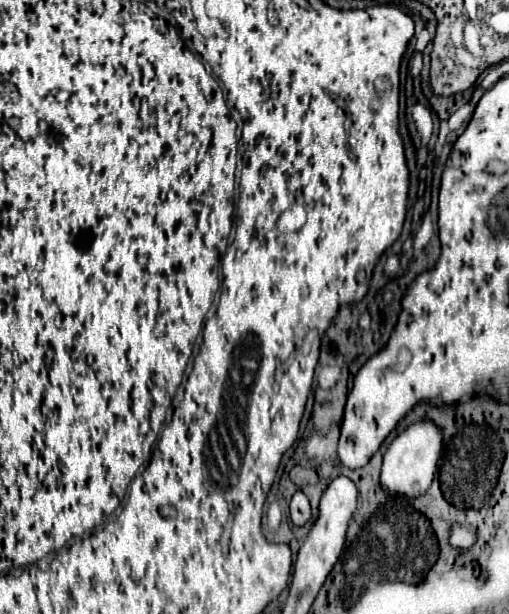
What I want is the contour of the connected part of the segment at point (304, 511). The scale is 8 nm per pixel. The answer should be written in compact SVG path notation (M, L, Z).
M296 490L296 494L292 496L292 502L290 502L290 518L294 522L294 526L304 526L312 516L312 510L310 510L310 502L308 498L304 496L302 490Z

